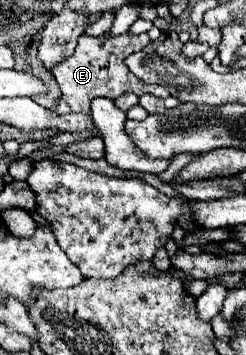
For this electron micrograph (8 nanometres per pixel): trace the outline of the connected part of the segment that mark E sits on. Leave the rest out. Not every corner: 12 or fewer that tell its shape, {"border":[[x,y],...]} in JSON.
{"border":[[147,33],[81,35],[51,69],[61,87],[53,113],[87,113],[93,97],[133,91],[169,97],[125,67]]}

